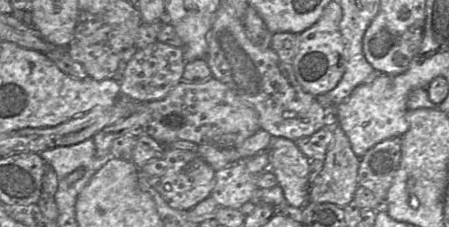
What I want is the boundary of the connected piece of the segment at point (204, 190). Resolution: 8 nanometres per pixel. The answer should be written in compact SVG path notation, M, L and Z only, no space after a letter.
M166 149L161 157L150 160L143 168L150 185L173 209L190 210L211 195L215 170L197 153L181 149Z

